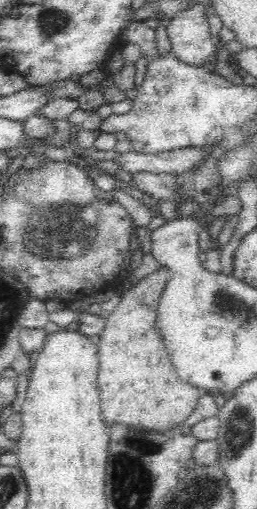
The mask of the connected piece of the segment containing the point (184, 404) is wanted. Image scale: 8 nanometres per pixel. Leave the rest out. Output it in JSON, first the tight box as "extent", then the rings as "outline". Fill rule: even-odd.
{"extent":[95,267,203,432],"outline":[[[160,267],[146,278],[142,278],[130,288],[119,293],[115,309],[106,315],[106,326],[100,337],[95,340],[97,346],[98,389],[102,408],[102,419],[107,427],[112,424],[124,424],[131,428],[146,429],[146,431],[164,432],[168,429],[180,426],[196,410],[198,399],[203,391],[183,382],[174,369],[166,346],[162,344],[162,336],[156,328],[156,316],[158,316],[158,302],[162,296],[162,290],[170,278],[170,271],[166,267]]]}

